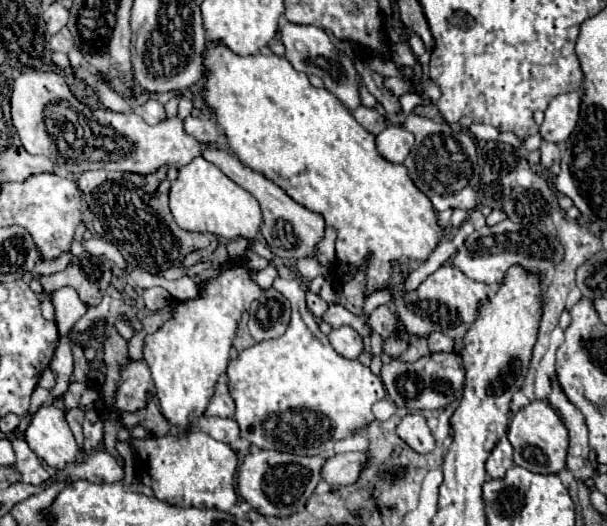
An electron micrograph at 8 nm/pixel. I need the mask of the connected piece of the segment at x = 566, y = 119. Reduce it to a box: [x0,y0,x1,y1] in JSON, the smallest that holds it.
[541,91,581,143]

